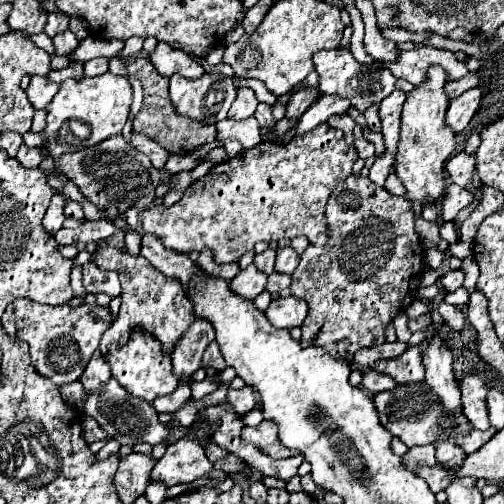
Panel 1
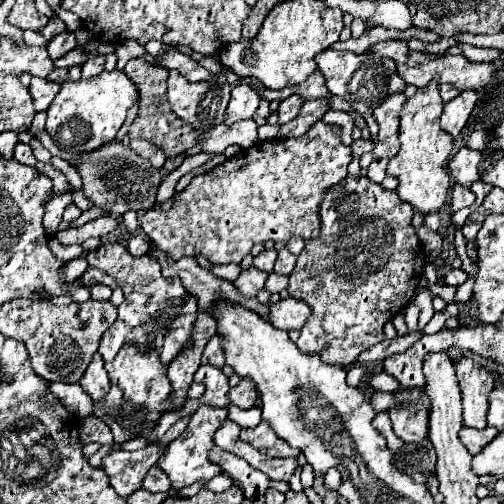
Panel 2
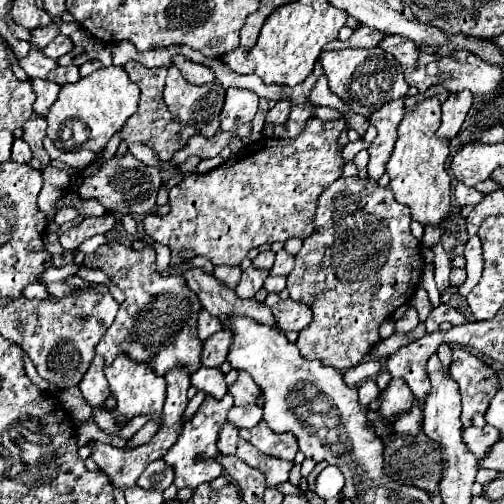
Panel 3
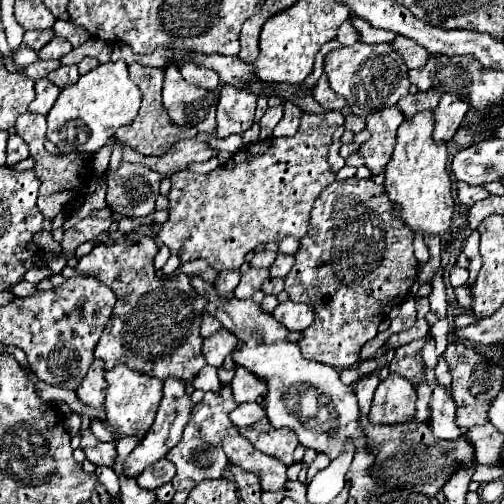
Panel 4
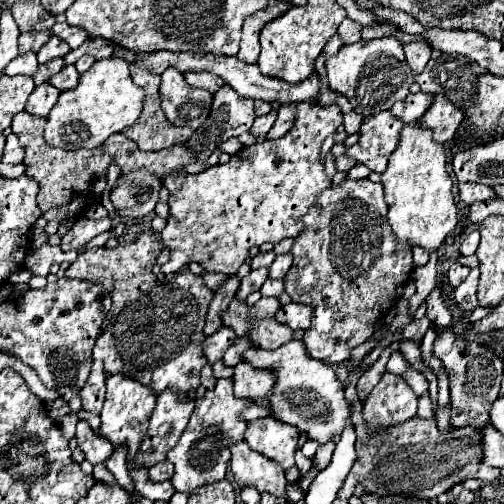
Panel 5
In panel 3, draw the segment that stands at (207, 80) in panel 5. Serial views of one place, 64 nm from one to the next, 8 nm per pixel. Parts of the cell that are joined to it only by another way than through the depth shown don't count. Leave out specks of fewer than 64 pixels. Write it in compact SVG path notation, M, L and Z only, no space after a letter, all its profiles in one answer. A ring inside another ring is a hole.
M176 56L176 58L174 58L174 66L176 66L176 68L182 72L182 76L184 76L188 82L192 82L192 84L202 86L202 84L214 84L214 82L216 82L216 76L214 76L212 68L208 68L208 66L204 66L204 64L196 64L196 62L190 62L190 60L182 58L182 56Z

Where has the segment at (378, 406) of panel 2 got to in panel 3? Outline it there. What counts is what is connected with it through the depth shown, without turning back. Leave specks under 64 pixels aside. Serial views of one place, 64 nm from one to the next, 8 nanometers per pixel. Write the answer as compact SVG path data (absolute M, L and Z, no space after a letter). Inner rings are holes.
M414 402L412 410L408 414L400 414L398 420L394 422L394 432L398 434L416 434L422 426L422 410L418 402Z

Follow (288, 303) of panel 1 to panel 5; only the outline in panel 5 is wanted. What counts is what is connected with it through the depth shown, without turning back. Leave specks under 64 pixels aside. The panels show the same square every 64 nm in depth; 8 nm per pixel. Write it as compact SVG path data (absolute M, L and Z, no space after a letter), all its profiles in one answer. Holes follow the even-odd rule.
M290 302L288 306L282 306L276 312L276 320L280 324L288 326L290 330L306 330L306 328L310 328L310 322L312 322L312 308Z

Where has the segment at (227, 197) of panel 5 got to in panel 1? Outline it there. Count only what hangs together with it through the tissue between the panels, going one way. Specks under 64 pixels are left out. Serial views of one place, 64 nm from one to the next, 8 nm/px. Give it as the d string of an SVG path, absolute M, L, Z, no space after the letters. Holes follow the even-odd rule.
M320 124L312 132L304 136L294 136L286 144L274 144L274 142L260 142L252 150L240 152L236 158L230 158L228 162L216 164L206 176L196 180L192 186L186 188L180 202L174 206L150 206L142 212L142 228L144 234L154 234L162 240L166 248L172 248L176 252L192 254L192 252L204 252L212 250L214 260L218 264L224 262L238 262L244 252L252 250L256 242L264 240L280 240L280 238L296 238L306 236L312 244L326 244L326 218L324 218L324 206L332 190L350 176L352 164L358 158L354 146L348 146L344 142L342 130L334 130L328 124Z

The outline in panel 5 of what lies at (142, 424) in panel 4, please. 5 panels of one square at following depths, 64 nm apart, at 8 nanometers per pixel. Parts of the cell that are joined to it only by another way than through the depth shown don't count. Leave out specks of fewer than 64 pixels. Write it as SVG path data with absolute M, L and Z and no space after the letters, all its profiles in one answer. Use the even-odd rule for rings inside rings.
M112 374L106 378L106 402L104 402L104 408L100 414L100 420L102 420L100 434L104 438L108 438L114 448L126 446L128 464L132 464L138 454L138 448L146 436L148 420L150 420L154 406L156 406L156 396L144 384L134 382L122 374Z

